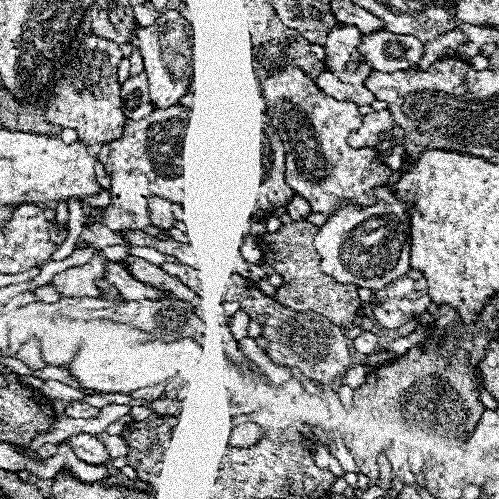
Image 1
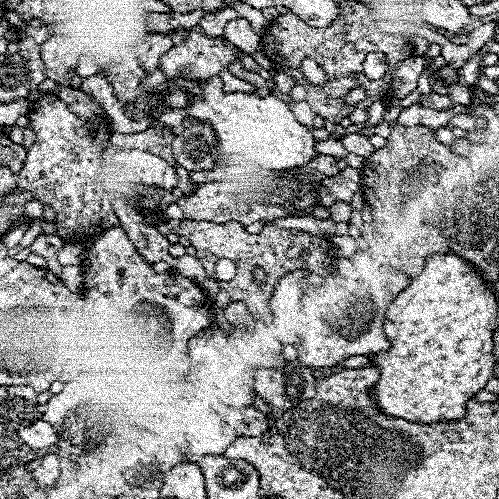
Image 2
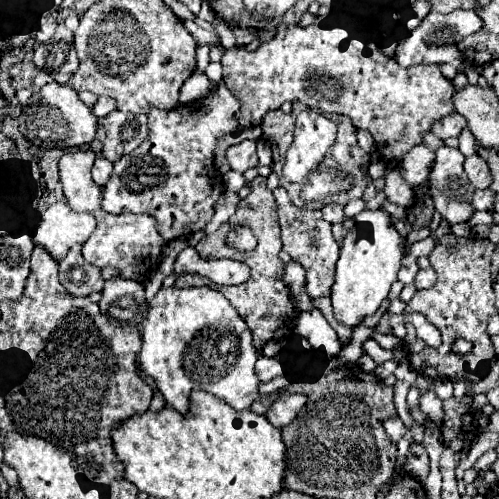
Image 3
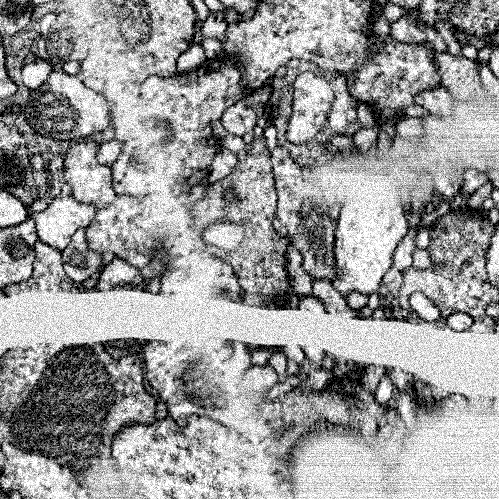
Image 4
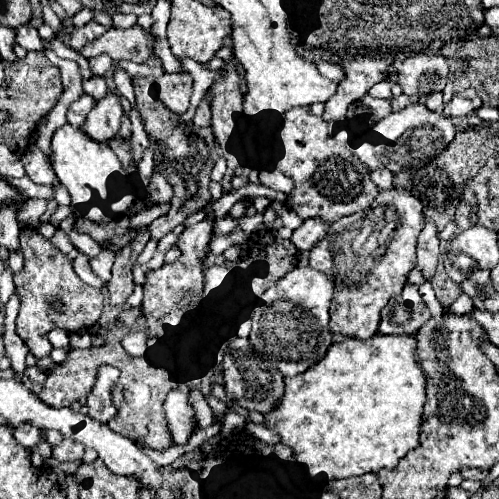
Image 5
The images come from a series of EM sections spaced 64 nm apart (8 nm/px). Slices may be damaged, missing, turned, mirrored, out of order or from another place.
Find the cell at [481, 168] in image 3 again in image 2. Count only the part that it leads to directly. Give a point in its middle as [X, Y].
[214, 24]

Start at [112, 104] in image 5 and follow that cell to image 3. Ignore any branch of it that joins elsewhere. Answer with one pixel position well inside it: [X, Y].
[452, 191]

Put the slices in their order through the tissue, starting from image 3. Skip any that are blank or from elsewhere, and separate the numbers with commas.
3, 4, 2, 1, 5

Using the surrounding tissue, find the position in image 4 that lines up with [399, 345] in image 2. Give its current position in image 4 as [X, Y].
[182, 431]

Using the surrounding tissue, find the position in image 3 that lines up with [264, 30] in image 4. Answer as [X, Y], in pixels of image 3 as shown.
[268, 65]

